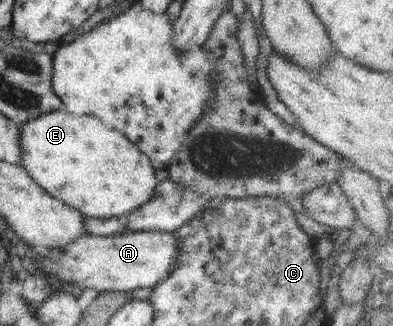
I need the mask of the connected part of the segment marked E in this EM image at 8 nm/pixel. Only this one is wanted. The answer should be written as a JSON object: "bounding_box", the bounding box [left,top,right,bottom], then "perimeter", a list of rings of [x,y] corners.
{"bounding_box":[19,109,157,218],"perimeter":[[[66,109],[36,116],[19,125],[20,145],[23,149],[20,165],[47,194],[67,206],[95,218],[123,217],[152,199],[157,186],[155,168],[150,159],[122,132],[109,129],[95,116],[77,116]]]}

